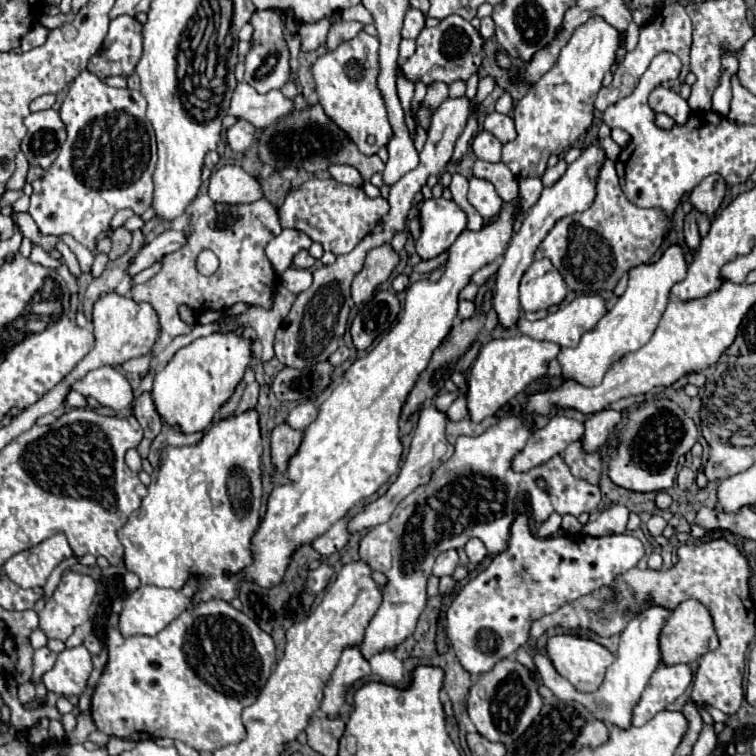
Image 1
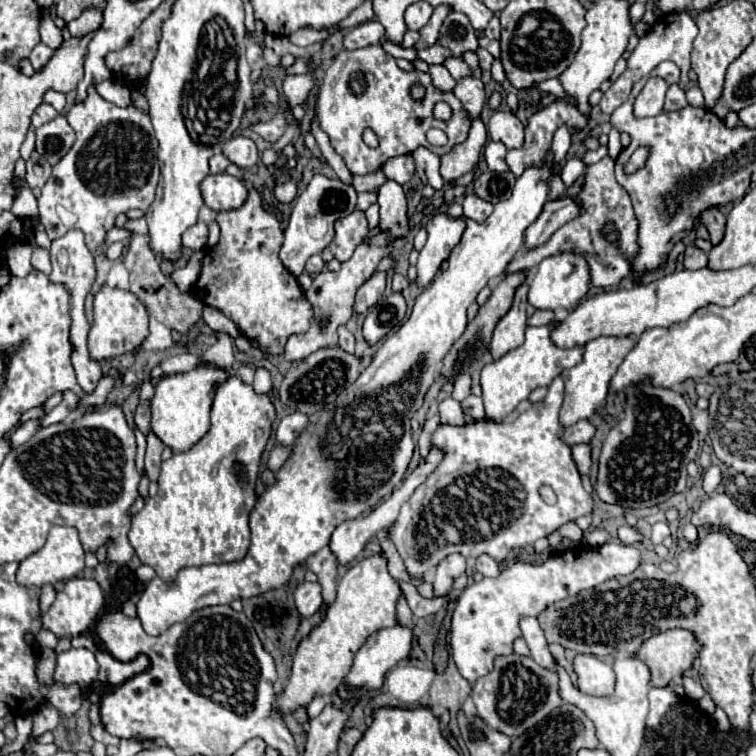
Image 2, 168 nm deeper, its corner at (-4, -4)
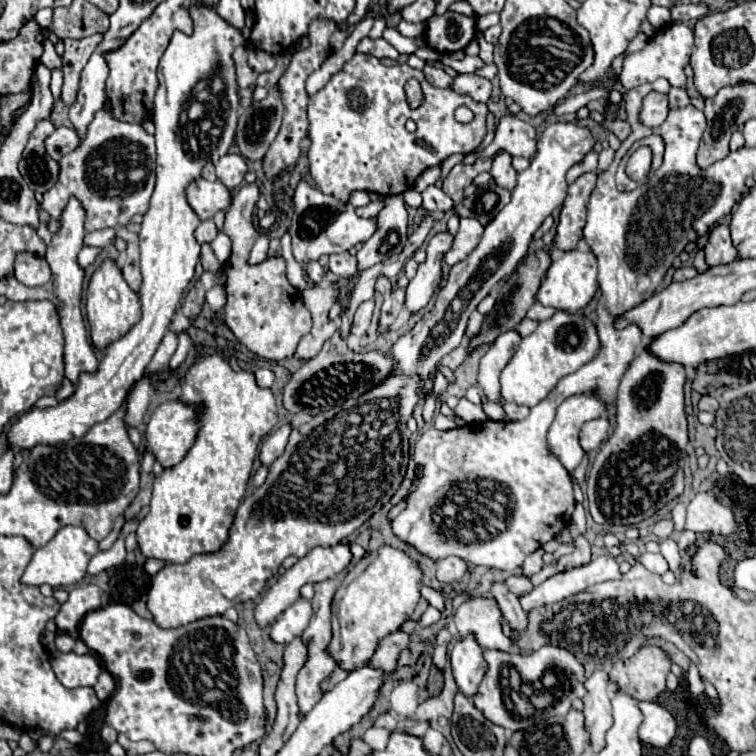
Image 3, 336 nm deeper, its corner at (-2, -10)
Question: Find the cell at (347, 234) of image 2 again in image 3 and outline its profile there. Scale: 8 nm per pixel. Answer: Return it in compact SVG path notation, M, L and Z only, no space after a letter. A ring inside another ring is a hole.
M342 252L342 254L332 254L332 260L328 264L330 272L334 272L338 278L350 278L354 274L358 274L358 260L354 260L354 256L350 252Z

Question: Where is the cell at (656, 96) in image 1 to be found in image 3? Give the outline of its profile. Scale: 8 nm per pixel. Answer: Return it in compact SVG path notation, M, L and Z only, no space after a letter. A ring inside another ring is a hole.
M672 88L668 98L670 98L670 108L684 108L690 104L690 98L684 88Z

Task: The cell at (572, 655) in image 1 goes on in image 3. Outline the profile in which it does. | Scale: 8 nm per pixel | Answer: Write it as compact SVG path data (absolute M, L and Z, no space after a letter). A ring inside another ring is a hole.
M594 670L584 684L586 688L586 696L582 698L584 716L594 752L602 750L604 734L612 726L612 704L608 698L608 682L610 676L606 670Z

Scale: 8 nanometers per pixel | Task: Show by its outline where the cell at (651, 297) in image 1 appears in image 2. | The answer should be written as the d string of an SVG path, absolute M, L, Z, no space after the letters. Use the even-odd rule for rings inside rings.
M600 336L592 342L586 342L582 362L576 364L574 368L568 368L568 370L562 372L562 380L566 384L564 404L562 404L562 410L560 410L560 426L562 428L568 428L568 426L576 424L578 420L592 418L598 410L604 408L608 390L610 390L610 378L616 374L620 362L628 354L628 350L632 350L634 344L636 344L636 340L632 340L628 336L624 336L624 338Z

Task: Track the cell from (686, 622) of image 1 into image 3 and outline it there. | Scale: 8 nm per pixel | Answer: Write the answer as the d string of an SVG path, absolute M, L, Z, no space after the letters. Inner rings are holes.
M644 646L632 658L616 662L610 668L610 680L636 700L656 700L666 690L670 666L672 658L662 646Z

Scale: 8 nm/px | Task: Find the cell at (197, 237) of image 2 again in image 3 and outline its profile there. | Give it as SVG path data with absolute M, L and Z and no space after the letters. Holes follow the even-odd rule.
M202 220L202 222L200 222L200 226L198 226L198 228L196 228L196 232L194 232L194 236L196 236L198 244L212 242L212 240L216 238L216 234L218 234L218 230L216 230L216 226L214 226L214 222L212 222L212 220Z

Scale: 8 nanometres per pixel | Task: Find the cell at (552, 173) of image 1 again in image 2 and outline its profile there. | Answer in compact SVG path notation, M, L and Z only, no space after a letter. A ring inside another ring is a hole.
M572 158L568 160L564 166L562 166L562 182L566 186L572 186L574 182L578 182L578 178L584 176L584 170L586 170L586 164L582 158Z

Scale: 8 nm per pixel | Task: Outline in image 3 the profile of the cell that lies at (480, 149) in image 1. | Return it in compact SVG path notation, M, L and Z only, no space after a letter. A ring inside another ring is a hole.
M502 152L502 154L494 156L492 168L490 168L490 174L496 180L496 184L502 188L508 188L508 190L512 190L516 186L516 170L512 168L510 160L512 158L506 152Z

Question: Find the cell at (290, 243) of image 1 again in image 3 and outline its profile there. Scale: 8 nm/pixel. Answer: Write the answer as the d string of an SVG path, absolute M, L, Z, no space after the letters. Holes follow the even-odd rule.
M300 182L294 190L294 214L292 214L292 254L300 264L310 260L318 260L322 254L346 252L358 242L366 242L376 230L376 220L364 220L356 216L354 206L350 202L342 202L334 196L324 194L320 188Z

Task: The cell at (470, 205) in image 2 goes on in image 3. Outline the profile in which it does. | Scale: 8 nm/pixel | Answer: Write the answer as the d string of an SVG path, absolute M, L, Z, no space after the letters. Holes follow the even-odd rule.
M460 218L460 228L456 232L452 250L444 256L444 262L448 266L452 266L452 264L460 262L462 258L466 258L476 248L476 244L480 242L482 230L484 228L482 228L482 224L478 224L478 220L474 220L474 218Z

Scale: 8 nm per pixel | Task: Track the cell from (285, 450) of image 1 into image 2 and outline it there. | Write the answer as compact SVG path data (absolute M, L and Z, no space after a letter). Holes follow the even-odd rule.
M276 446L276 448L270 452L270 458L268 458L268 468L270 468L272 472L280 470L280 466L286 462L288 454L290 454L290 448L288 448L288 450L284 450L282 446Z

